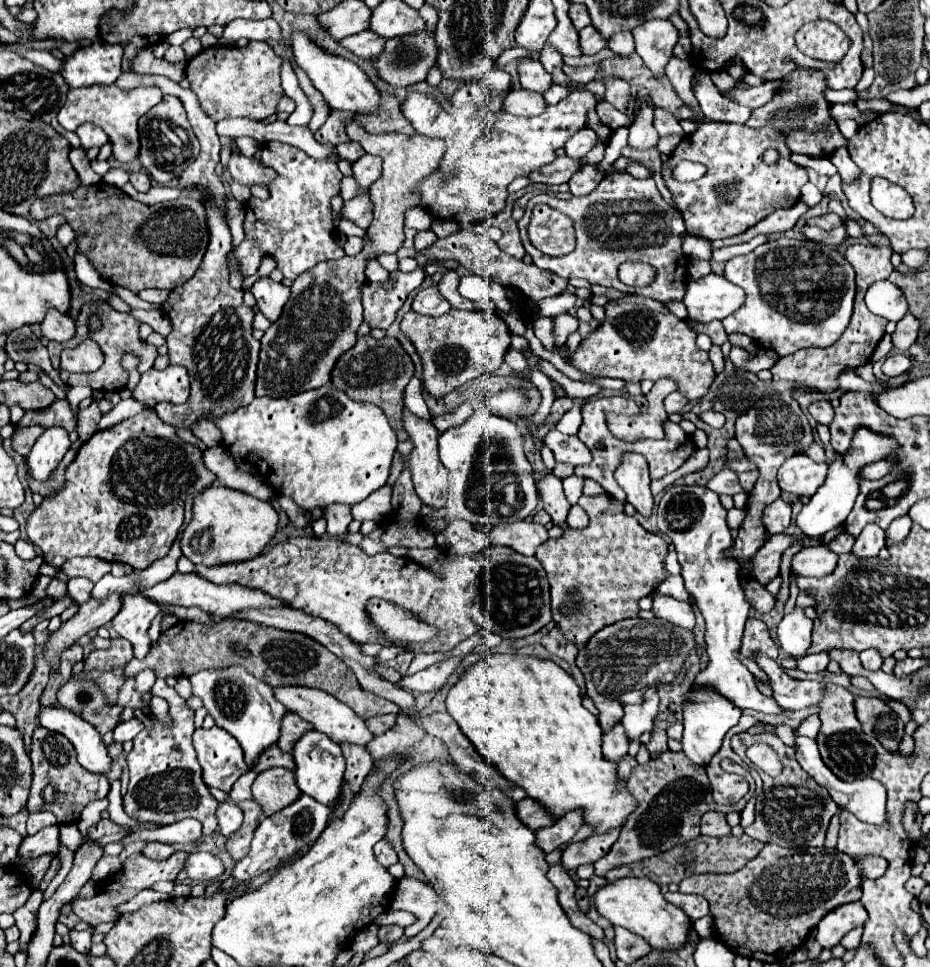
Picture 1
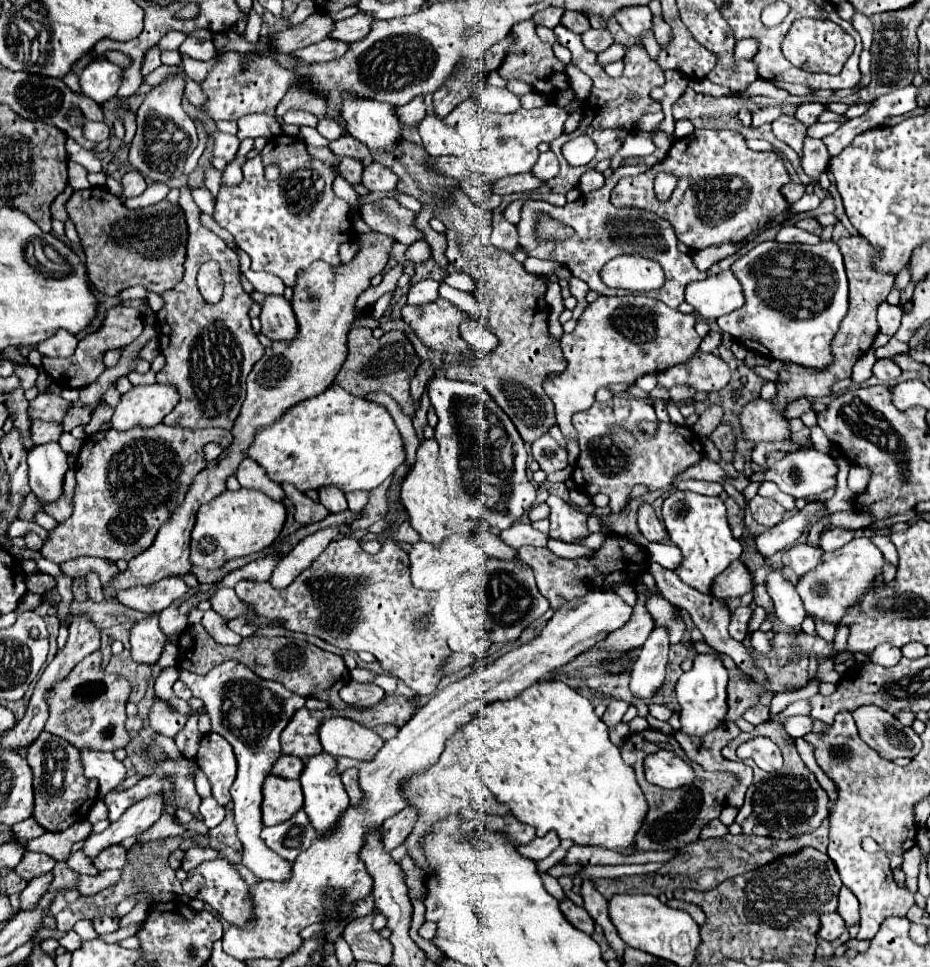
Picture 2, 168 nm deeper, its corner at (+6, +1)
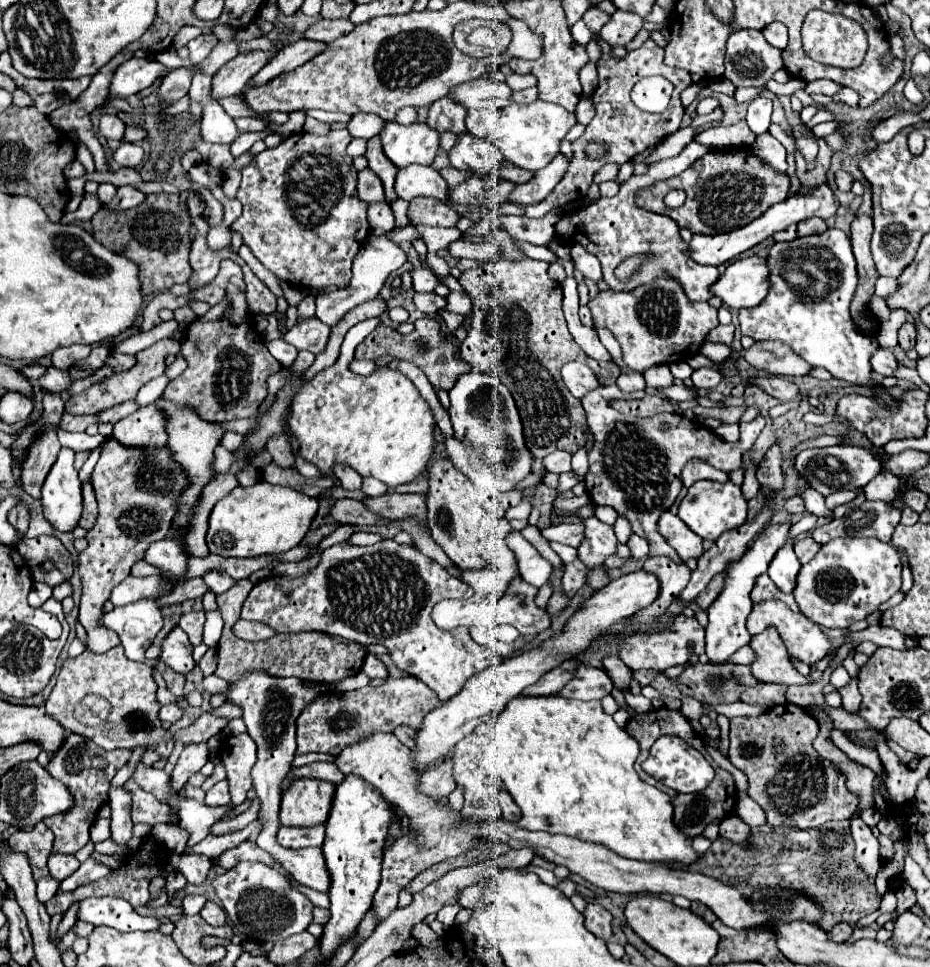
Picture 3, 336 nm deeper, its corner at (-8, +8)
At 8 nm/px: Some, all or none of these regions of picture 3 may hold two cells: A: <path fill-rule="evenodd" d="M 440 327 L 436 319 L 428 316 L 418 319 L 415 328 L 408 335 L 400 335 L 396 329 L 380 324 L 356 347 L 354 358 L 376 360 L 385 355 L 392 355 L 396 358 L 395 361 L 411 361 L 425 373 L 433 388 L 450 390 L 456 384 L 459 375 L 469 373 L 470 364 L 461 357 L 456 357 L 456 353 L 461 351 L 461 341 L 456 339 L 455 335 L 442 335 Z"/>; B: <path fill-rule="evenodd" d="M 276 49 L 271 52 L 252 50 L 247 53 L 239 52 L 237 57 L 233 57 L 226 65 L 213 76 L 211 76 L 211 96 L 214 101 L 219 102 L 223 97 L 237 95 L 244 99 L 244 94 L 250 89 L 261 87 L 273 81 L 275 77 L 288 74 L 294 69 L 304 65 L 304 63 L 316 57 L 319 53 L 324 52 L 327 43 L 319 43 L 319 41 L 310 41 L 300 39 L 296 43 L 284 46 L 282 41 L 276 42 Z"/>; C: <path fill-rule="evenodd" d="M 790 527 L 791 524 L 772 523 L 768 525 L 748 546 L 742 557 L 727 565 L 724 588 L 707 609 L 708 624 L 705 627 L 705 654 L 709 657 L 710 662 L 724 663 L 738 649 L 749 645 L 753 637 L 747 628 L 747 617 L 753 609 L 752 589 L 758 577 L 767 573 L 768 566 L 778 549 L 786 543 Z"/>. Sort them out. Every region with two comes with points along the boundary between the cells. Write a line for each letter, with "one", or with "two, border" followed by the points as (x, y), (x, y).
A: one
B: two, border (283, 44), (244, 85), (237, 96)
C: one

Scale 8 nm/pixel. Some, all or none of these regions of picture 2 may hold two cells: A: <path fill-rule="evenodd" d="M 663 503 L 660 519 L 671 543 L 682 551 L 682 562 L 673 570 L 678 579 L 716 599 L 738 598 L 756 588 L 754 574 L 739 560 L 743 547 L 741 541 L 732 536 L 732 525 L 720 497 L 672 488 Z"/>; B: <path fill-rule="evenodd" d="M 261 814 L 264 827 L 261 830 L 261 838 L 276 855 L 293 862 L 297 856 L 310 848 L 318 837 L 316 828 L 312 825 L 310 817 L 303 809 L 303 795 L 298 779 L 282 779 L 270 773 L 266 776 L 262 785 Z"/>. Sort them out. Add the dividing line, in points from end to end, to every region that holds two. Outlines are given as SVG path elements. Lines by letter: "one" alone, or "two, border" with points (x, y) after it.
A: two, border (738, 559), (734, 559), (713, 580), (710, 586), (713, 596)
B: two, border (302, 809), (297, 809), (287, 819), (279, 823), (265, 826)

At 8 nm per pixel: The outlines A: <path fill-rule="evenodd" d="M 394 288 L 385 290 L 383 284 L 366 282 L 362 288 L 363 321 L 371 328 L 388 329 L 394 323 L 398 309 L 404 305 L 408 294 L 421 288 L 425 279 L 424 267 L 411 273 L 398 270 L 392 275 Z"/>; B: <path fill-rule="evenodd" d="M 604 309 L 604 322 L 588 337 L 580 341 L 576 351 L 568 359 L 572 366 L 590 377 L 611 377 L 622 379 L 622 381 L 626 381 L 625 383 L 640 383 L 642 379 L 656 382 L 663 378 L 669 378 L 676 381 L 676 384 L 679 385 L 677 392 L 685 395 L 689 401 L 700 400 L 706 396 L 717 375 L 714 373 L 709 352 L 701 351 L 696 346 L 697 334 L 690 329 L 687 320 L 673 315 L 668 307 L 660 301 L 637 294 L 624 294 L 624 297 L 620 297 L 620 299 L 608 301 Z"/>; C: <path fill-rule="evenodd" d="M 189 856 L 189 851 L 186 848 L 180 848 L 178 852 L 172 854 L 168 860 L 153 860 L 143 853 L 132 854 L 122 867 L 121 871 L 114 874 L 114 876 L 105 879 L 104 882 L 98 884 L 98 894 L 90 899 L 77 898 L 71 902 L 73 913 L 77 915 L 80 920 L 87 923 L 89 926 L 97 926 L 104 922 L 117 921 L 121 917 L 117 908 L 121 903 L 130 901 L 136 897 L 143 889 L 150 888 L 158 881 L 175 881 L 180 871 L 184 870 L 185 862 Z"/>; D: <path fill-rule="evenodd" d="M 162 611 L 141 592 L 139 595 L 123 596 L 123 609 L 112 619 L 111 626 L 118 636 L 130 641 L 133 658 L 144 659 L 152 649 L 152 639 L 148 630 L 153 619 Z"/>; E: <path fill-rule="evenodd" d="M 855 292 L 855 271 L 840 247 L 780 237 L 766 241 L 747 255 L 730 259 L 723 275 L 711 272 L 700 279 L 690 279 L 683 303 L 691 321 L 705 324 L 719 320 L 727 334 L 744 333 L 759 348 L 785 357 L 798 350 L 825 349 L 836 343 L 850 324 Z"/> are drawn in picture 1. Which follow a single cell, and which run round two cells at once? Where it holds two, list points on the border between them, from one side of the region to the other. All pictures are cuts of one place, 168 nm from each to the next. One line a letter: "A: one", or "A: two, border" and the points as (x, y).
A: one
B: one
C: one
D: one
E: two, border (723, 275), (744, 291), (745, 298), (737, 309), (720, 321)

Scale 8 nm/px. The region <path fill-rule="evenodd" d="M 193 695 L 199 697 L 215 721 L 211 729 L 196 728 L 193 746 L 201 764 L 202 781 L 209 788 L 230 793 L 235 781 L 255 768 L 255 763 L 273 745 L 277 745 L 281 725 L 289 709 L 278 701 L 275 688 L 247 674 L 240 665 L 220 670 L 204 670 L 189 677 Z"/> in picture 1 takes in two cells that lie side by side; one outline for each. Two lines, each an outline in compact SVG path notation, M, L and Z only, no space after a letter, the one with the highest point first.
M240 665L226 667L220 670L204 670L189 677L193 695L199 697L215 721L215 726L225 729L236 738L244 754L247 770L255 768L255 763L273 745L277 745L281 725L289 709L278 701L275 688L257 679L252 674L247 674Z
M218 726L196 728L193 746L205 785L230 793L235 781L247 771L243 751L236 738Z

